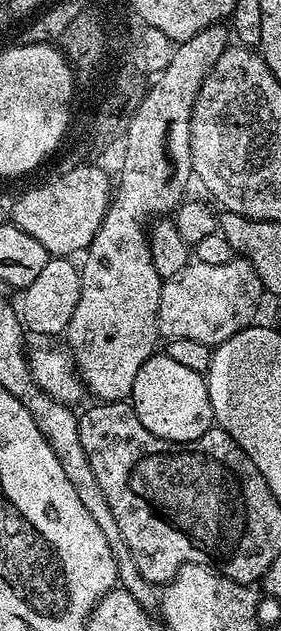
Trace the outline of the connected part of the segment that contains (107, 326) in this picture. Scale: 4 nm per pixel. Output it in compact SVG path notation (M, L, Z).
M218 24L203 28L195 36L191 36L191 40L176 43L167 68L163 68L153 78L154 82L152 79L151 85L145 91L145 99L139 104L127 128L127 153L123 155L123 168L116 175L115 189L109 199L99 232L95 232L88 250L84 251L85 263L81 262L79 266L81 287L78 306L67 329L67 350L84 383L84 389L89 394L93 393L97 397L94 399L101 402L120 402L128 399L133 393L139 368L143 368L143 364L158 349L157 312L163 279L155 270L149 251L149 214L172 215L186 197L185 189L189 186L189 178L191 182L194 177L193 157L189 151L189 117L193 115L193 101L197 99L203 80L209 75L211 68L215 68L219 56L223 56L230 42L230 27Z

